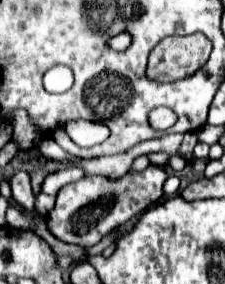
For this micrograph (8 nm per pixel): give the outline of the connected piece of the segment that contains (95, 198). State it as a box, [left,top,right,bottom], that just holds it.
[47,166,167,248]

